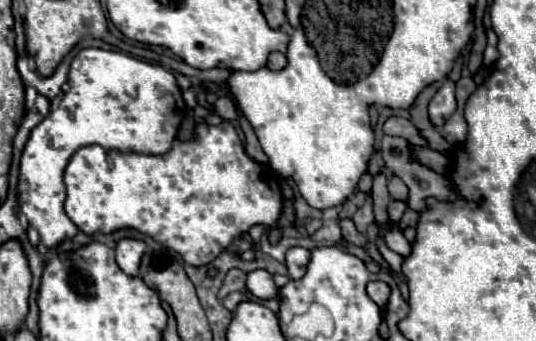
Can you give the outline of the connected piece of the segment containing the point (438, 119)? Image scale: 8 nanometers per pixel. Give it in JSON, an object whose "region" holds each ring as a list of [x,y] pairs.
{"region":[[[446,80],[444,86],[434,94],[434,98],[428,106],[428,116],[434,126],[442,126],[456,110],[456,98],[454,98],[452,90],[454,90],[454,82]]]}

